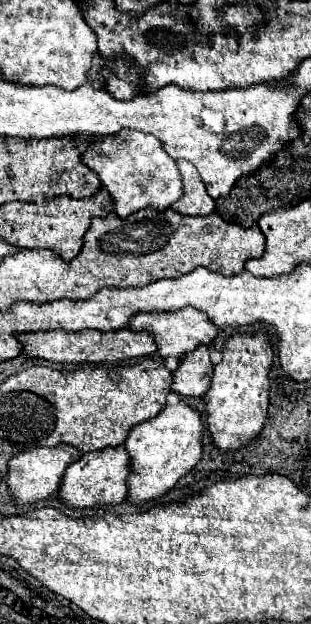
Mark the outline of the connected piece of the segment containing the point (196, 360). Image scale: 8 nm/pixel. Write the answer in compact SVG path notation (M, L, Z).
M199 346L197 350L181 358L179 368L173 372L171 392L179 396L199 398L209 390L211 374L213 374L213 364L209 360L209 350L207 346Z

